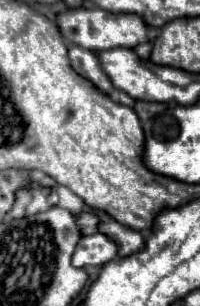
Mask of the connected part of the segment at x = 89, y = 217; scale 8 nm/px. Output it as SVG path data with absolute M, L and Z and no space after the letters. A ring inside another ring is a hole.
M78 213L76 217L76 225L78 225L78 231L80 235L92 235L98 231L98 223L100 223L100 217L94 215L94 213Z

